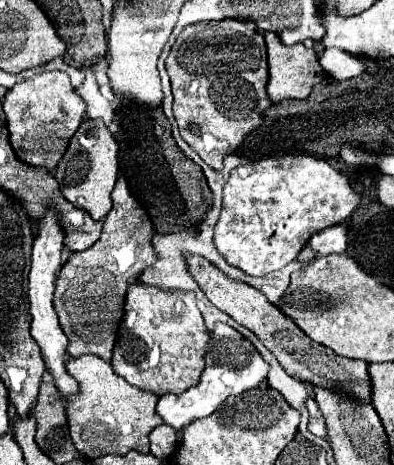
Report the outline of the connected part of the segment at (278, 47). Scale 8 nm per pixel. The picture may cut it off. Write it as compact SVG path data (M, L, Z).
M265 32L265 42L267 42L267 56L269 56L267 58L267 62L269 62L269 84L267 84L269 98L273 102L281 102L287 98L297 98L297 100L307 98L311 88L325 78L325 72L319 66L315 50L307 48L305 44L287 46L279 40L279 36L275 32Z

